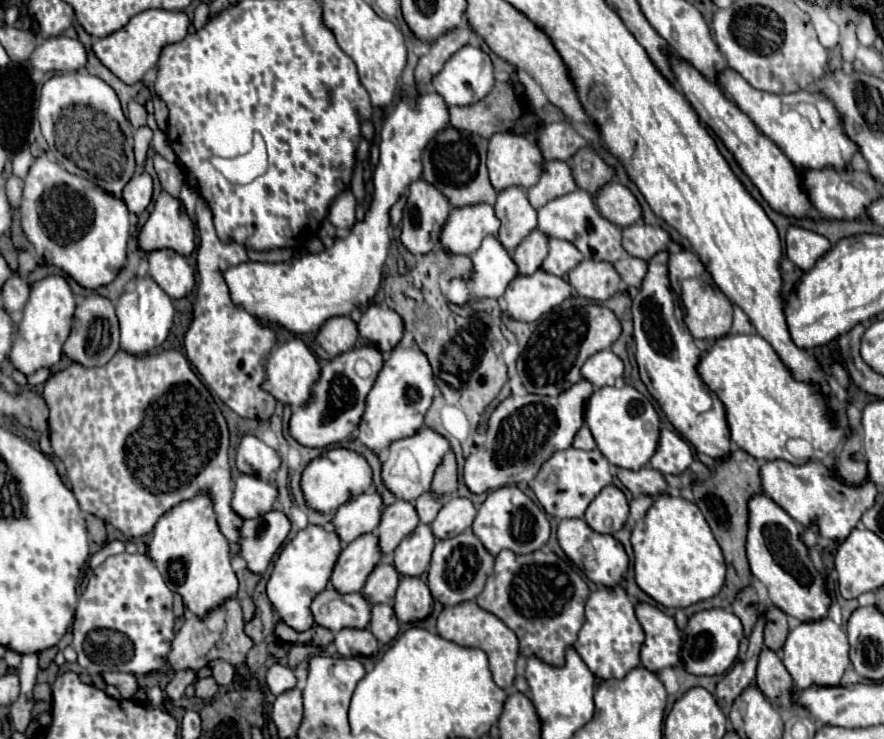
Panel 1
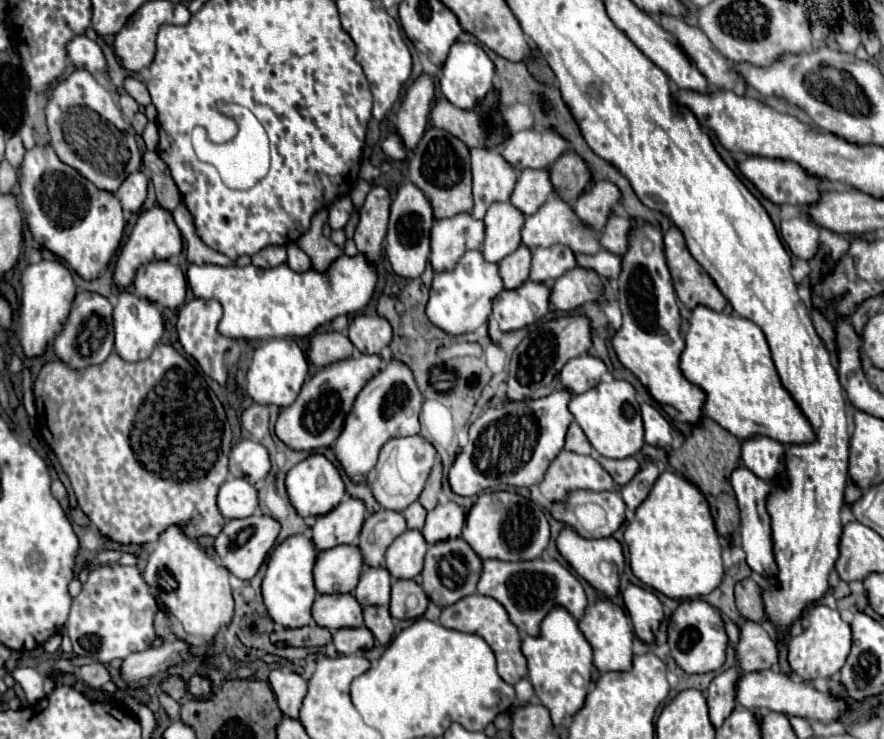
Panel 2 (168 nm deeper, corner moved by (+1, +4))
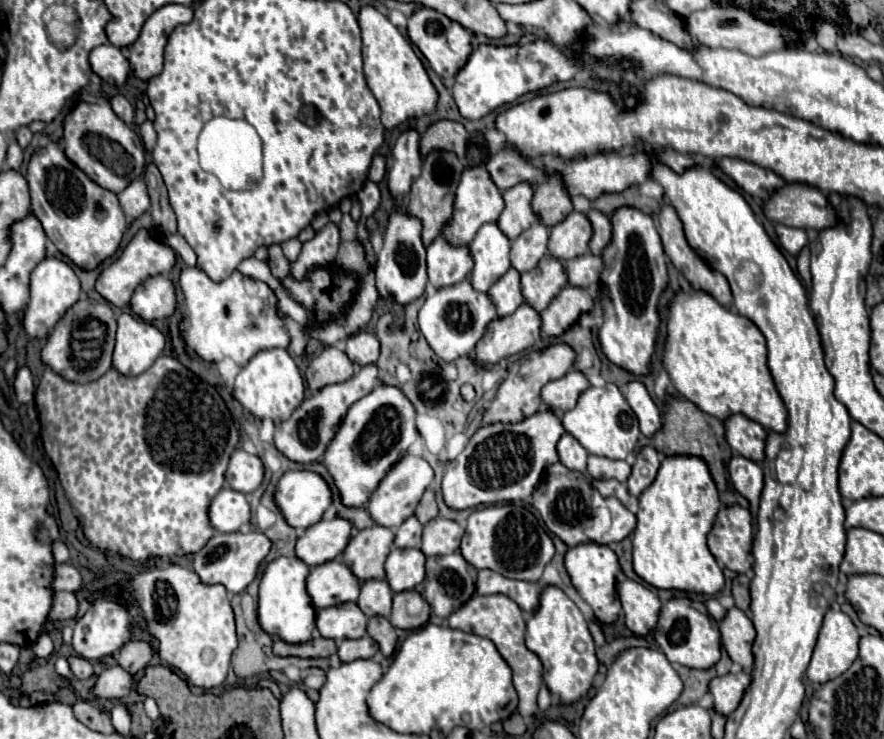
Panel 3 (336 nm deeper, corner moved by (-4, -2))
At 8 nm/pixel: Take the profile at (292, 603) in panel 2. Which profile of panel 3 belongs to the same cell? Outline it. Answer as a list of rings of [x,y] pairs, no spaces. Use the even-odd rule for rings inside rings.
[[[296,555],[278,557],[268,563],[258,591],[258,621],[268,635],[280,635],[286,643],[304,643],[312,639],[316,611],[306,591],[308,573],[310,567]]]

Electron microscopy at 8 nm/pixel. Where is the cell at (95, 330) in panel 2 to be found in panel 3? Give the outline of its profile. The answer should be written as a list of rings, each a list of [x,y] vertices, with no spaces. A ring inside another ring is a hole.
[[[80,299],[58,321],[58,327],[54,327],[52,335],[48,335],[48,341],[42,349],[42,361],[68,381],[90,383],[102,377],[112,367],[114,337],[116,317],[110,305],[98,303],[94,299]]]

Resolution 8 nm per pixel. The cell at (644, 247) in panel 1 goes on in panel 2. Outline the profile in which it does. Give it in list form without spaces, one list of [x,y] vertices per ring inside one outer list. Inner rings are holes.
[[[609,215],[607,227],[603,229],[599,243],[601,247],[605,247],[611,253],[619,253],[623,255],[627,251],[627,235],[631,231],[631,219],[629,217],[617,217],[617,215]]]

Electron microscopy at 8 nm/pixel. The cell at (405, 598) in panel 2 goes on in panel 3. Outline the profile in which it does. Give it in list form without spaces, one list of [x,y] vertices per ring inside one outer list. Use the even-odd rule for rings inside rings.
[[[402,591],[394,595],[394,607],[392,607],[392,617],[390,623],[398,629],[406,629],[406,631],[414,631],[418,627],[422,627],[428,621],[430,615],[430,607],[426,603],[422,603],[420,613],[412,615],[408,611],[408,601],[414,597],[414,591]]]

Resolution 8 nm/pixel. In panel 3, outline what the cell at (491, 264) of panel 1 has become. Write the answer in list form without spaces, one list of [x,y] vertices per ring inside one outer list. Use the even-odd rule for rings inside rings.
[[[466,277],[460,283],[450,285],[450,287],[442,287],[442,289],[428,287],[426,303],[422,305],[422,309],[418,313],[418,325],[420,325],[422,335],[430,343],[430,347],[436,351],[436,355],[444,361],[454,361],[462,355],[468,355],[476,347],[478,339],[486,331],[486,325],[494,317],[496,317],[496,307],[494,307],[494,301],[490,299],[490,295],[476,291],[472,287],[470,277]],[[452,309],[460,311],[460,317],[456,323],[450,321]]]

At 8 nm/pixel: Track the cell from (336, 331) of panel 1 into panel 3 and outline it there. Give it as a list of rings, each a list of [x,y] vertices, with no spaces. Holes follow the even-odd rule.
[[[328,345],[316,357],[310,359],[310,365],[306,369],[306,381],[310,389],[322,389],[324,385],[350,379],[352,371],[354,365],[348,359],[348,355]]]

